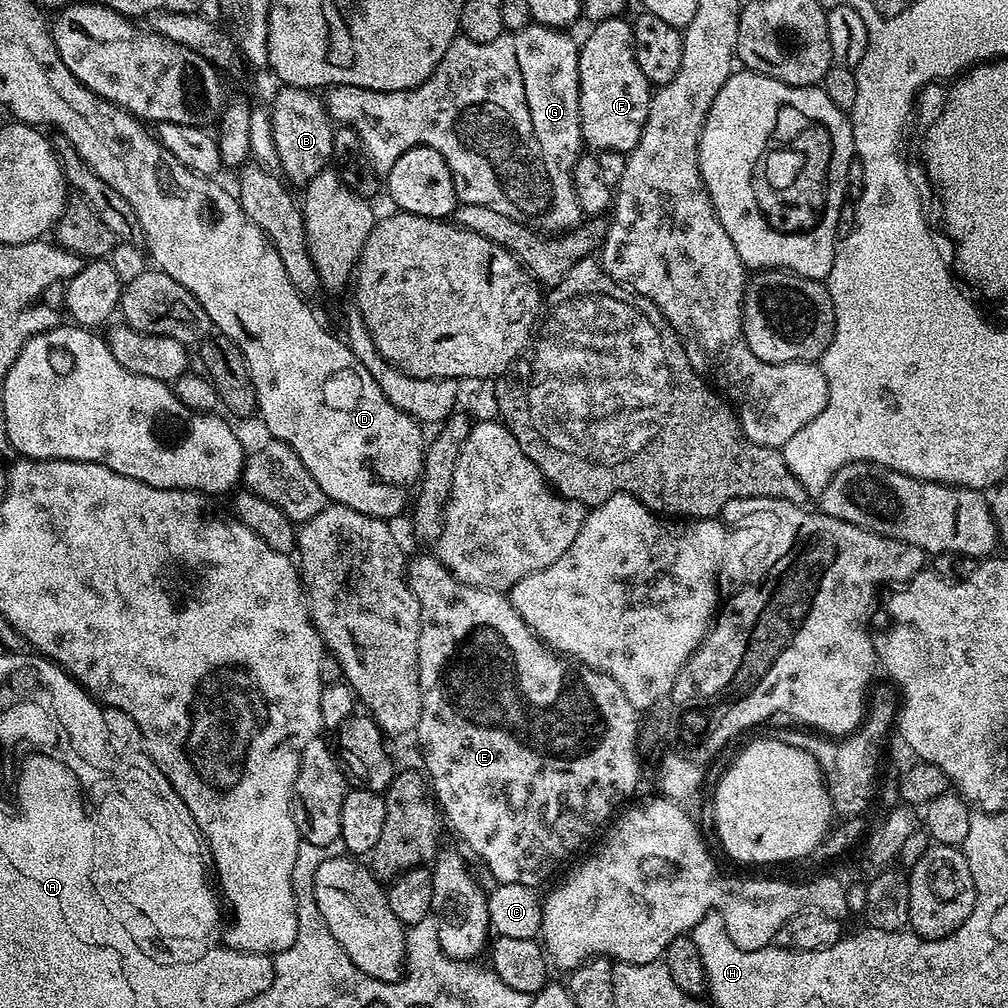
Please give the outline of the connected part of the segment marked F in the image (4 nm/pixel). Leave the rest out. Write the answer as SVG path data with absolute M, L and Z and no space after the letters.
M627 19L601 20L596 28L580 44L580 135L583 143L597 153L623 152L634 150L642 138L642 130L648 121L648 104L652 100L653 89L646 74L638 66L634 54L632 25Z

